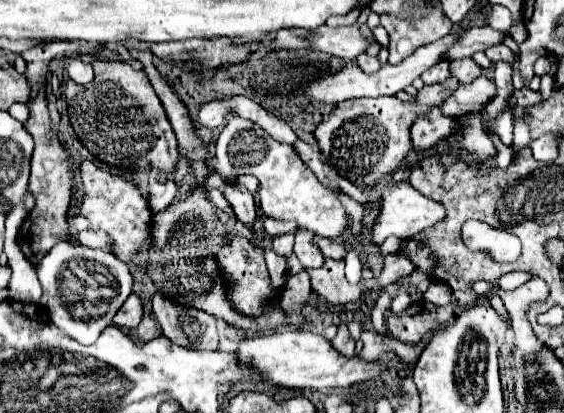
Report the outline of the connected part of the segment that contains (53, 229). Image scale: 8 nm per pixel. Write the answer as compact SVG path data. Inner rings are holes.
M41 87L37 99L29 101L29 119L25 121L25 129L27 133L31 133L31 137L35 139L35 151L31 157L31 195L35 197L35 207L29 211L27 219L23 221L21 229L19 229L19 237L17 243L23 251L23 255L31 261L31 263L39 263L53 245L57 245L59 241L71 241L69 235L69 225L67 225L67 211L71 205L71 189L73 189L73 175L71 175L71 163L69 163L69 155L65 153L63 143L59 141L59 137L51 137L51 117L47 111L47 101L45 101L45 89Z

